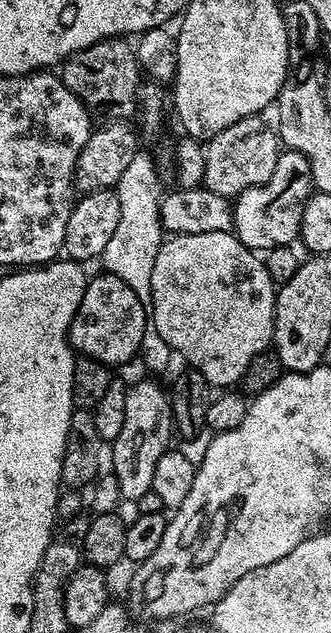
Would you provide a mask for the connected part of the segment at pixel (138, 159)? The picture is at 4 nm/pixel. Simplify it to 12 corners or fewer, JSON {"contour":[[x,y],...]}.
{"contour":[[140,150],[120,174],[105,271],[151,303],[163,177]]}

